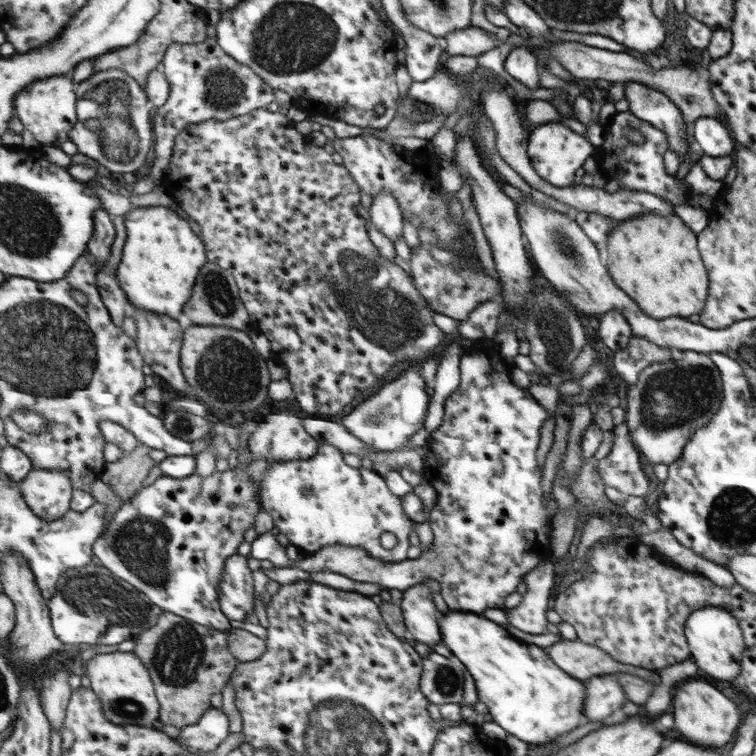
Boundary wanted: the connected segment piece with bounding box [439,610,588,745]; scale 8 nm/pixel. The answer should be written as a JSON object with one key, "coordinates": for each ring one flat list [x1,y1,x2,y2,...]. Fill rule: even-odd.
{"coordinates":[[449,610,439,616,439,627,442,643,451,654,465,666,473,676,477,697,488,706,493,721,498,723,507,733,517,736,528,744,551,744,557,736,570,732,573,728,588,722,584,716,584,694,586,686,573,675,568,674,536,644,528,644,522,639,508,634,508,630,500,628,496,622,488,618,480,618,470,611]]}

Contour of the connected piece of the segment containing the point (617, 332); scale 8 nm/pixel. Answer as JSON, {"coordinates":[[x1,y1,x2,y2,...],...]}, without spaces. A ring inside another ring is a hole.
{"coordinates":[[608,312,599,320,597,332,599,339,611,351,623,351,631,343,634,331,631,329,631,323,620,312]]}

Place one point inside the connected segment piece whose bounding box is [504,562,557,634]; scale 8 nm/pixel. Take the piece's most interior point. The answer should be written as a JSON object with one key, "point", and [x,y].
{"point":[529,616]}

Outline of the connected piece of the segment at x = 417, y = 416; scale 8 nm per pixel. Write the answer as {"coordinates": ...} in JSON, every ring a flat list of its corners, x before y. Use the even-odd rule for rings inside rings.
{"coordinates":[[420,368,404,370,395,381,387,382,379,392,372,393,366,401,360,402,356,409,350,410,338,422,344,424,352,434,376,451,398,451,404,442,410,440,426,422,428,394,426,381]]}

